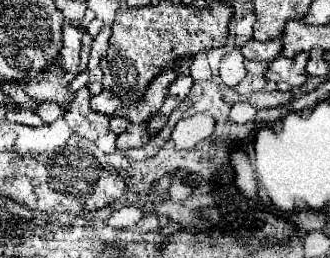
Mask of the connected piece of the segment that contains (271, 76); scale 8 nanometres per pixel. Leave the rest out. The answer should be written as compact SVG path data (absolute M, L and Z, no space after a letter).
M299 53L297 57L291 57L291 59L279 55L269 63L265 77L269 81L275 81L279 91L291 91L293 87L299 87L307 81L307 71L305 71L307 59L309 59L309 53Z

